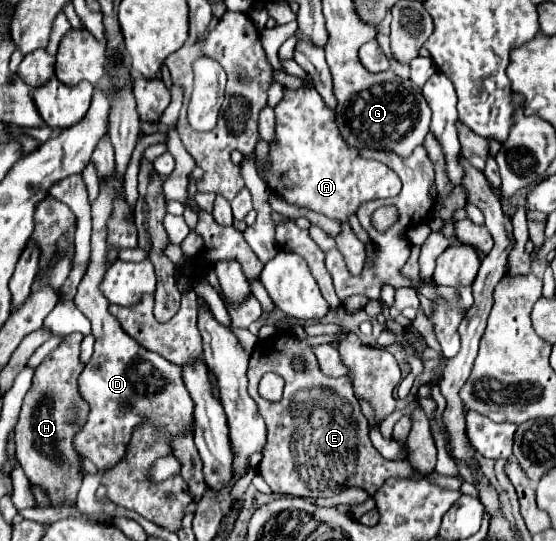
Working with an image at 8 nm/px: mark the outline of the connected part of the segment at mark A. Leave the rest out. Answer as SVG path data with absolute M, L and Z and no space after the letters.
M302 78L298 90L286 88L274 114L276 136L270 142L266 166L258 176L284 202L304 206L336 222L348 222L364 202L392 198L400 192L400 178L394 170L382 162L362 158L360 150L342 138L336 112L326 106L310 78Z

